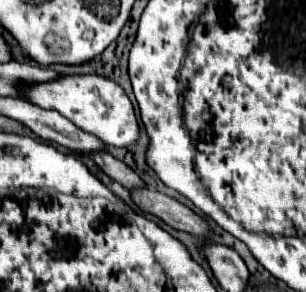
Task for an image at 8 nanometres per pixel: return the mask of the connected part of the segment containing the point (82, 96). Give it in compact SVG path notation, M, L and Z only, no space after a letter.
M80 74L80 76L62 76L46 84L30 84L22 88L24 96L46 110L56 110L74 122L78 128L98 136L108 146L130 146L140 136L140 126L134 114L134 106L126 92L114 82L98 74Z

